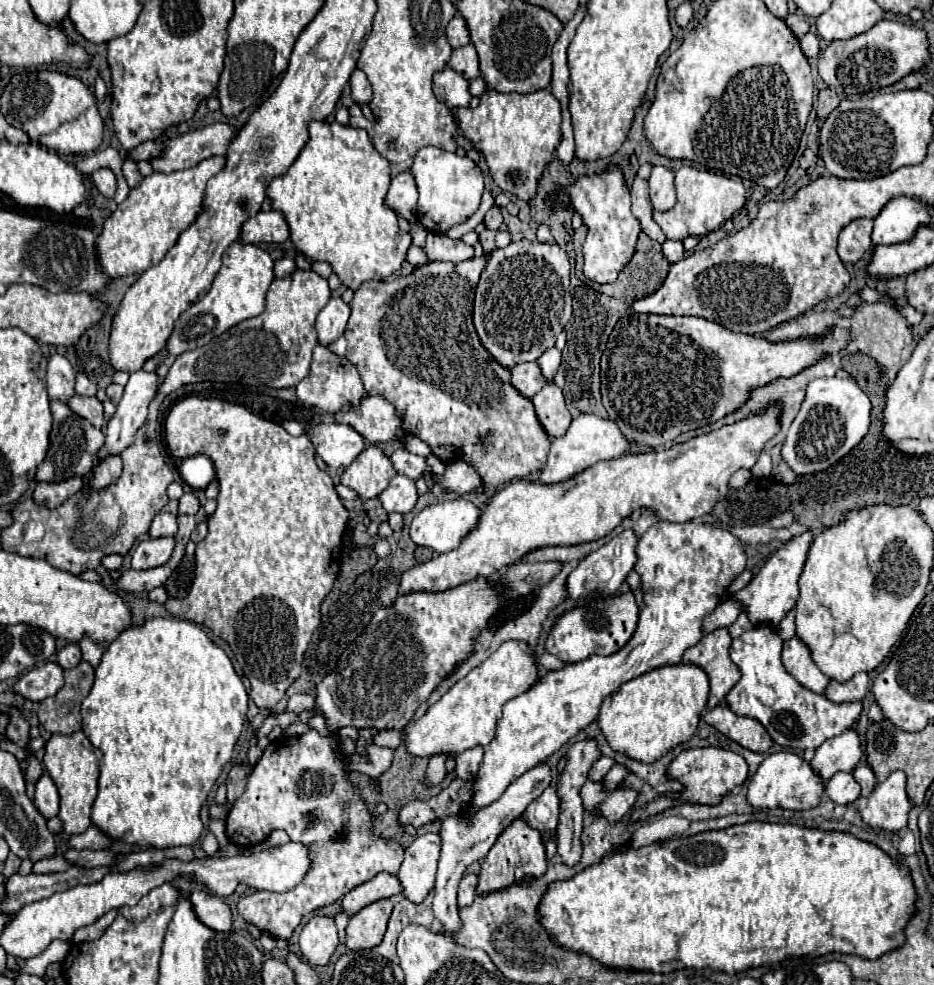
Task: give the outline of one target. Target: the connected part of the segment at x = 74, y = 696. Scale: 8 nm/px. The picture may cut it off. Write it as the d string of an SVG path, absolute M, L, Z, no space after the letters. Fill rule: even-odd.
M80 662L76 668L64 672L66 684L56 696L40 702L38 720L50 734L72 734L80 730L80 704L88 696L94 682L94 668L88 662Z

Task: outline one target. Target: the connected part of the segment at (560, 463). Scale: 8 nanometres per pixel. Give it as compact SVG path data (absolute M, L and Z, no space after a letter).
M580 414L578 418L572 420L568 432L560 438L552 440L552 448L548 454L548 464L540 472L538 482L542 484L552 484L552 482L562 482L564 478L572 478L572 474L578 474L580 470L596 464L598 460L608 460L608 458L618 458L628 452L630 440L622 434L618 424L610 418L600 418L596 414Z

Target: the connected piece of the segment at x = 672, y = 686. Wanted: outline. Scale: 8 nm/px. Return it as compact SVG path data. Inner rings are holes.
M666 664L610 694L600 708L598 724L612 750L640 762L656 762L678 744L690 742L708 700L708 674L696 664Z

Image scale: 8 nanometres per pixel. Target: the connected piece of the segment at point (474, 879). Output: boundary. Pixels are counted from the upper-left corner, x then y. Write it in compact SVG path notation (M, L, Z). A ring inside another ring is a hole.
M466 874L460 880L460 888L458 888L458 906L470 906L474 896L476 896L476 886L478 886L478 876L476 874Z

